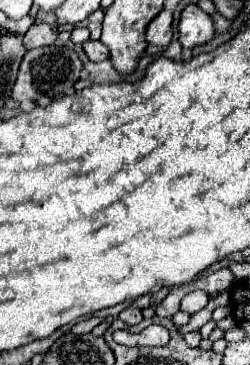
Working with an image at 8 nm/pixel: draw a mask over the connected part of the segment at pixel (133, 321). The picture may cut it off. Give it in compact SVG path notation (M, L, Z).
M126 307L118 317L128 325L138 325L142 321L142 311L138 307Z

